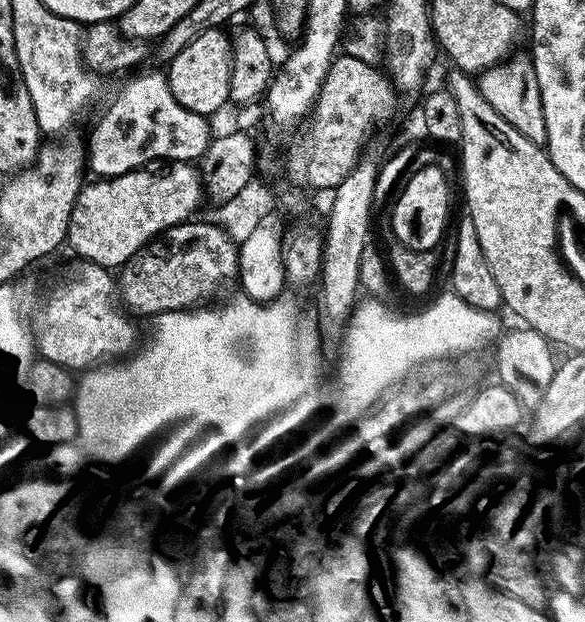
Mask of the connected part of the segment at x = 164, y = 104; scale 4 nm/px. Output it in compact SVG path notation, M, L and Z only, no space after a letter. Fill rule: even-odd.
M163 71L132 76L117 90L86 139L87 167L93 177L103 178L143 169L151 160L199 161L214 136L208 123L209 117L186 110L174 98Z

